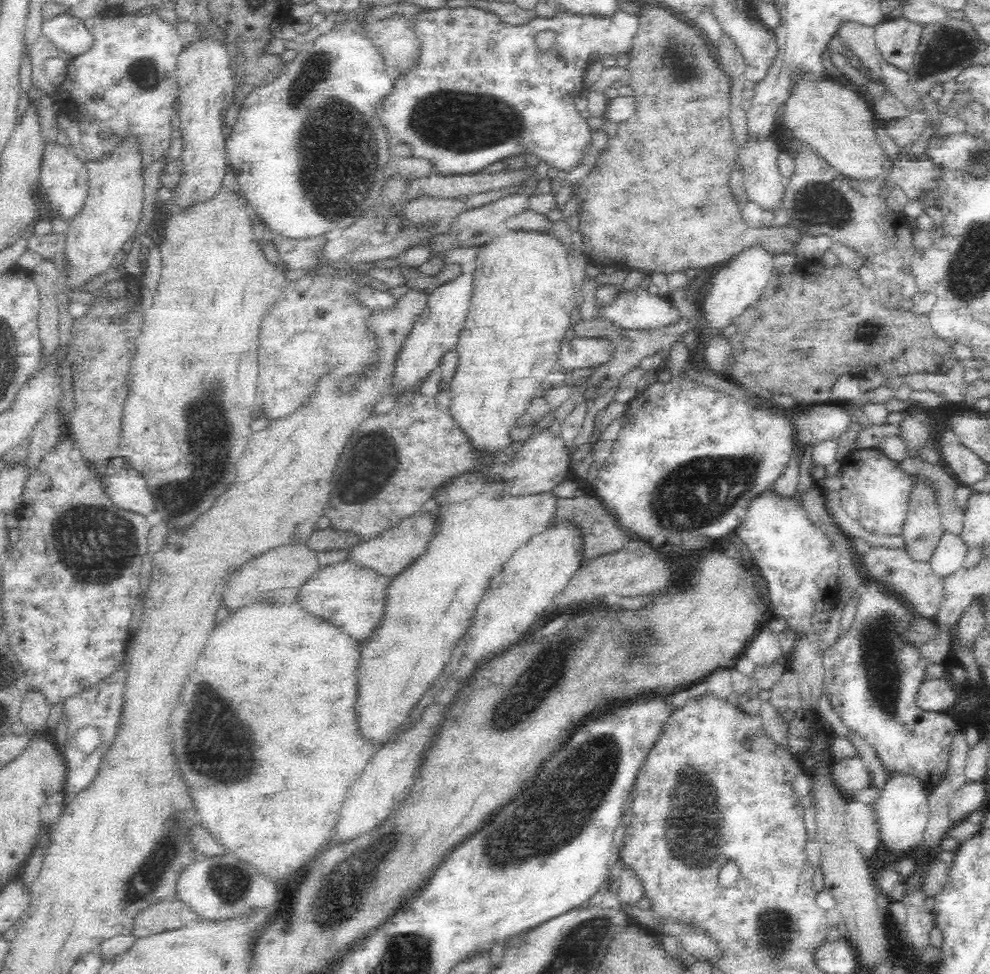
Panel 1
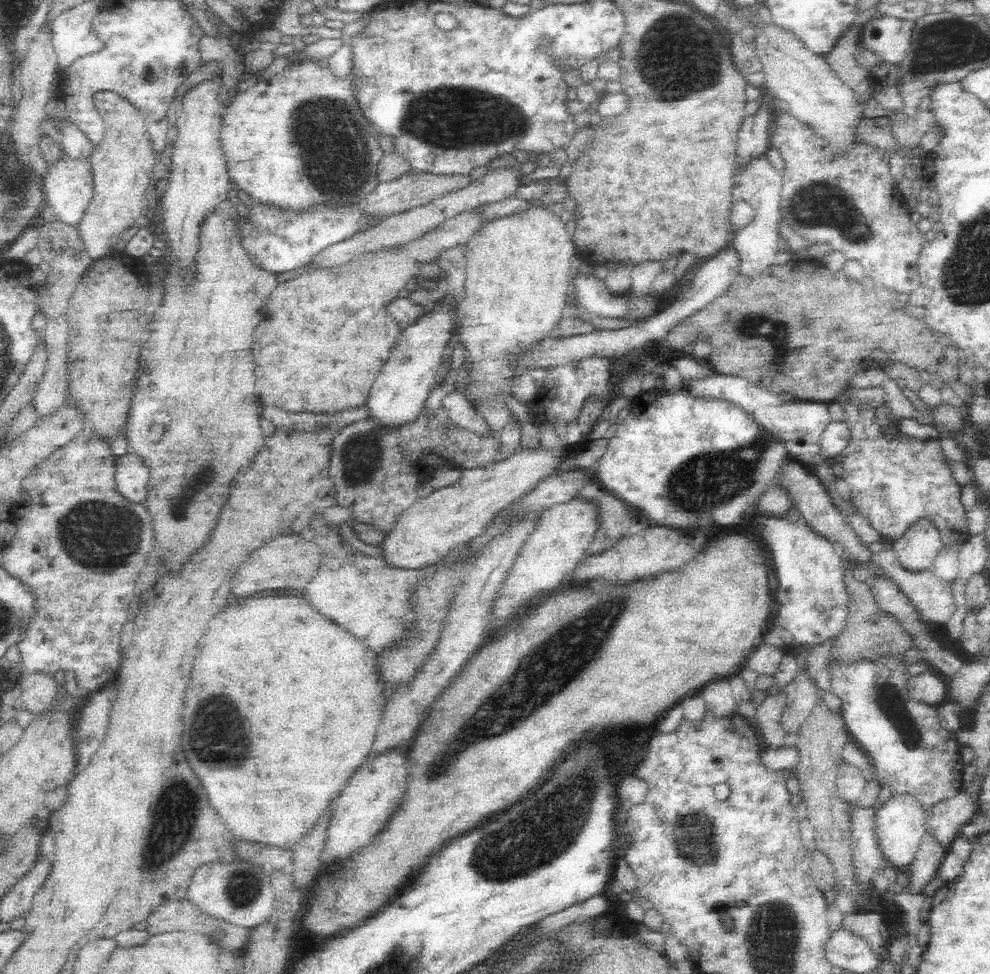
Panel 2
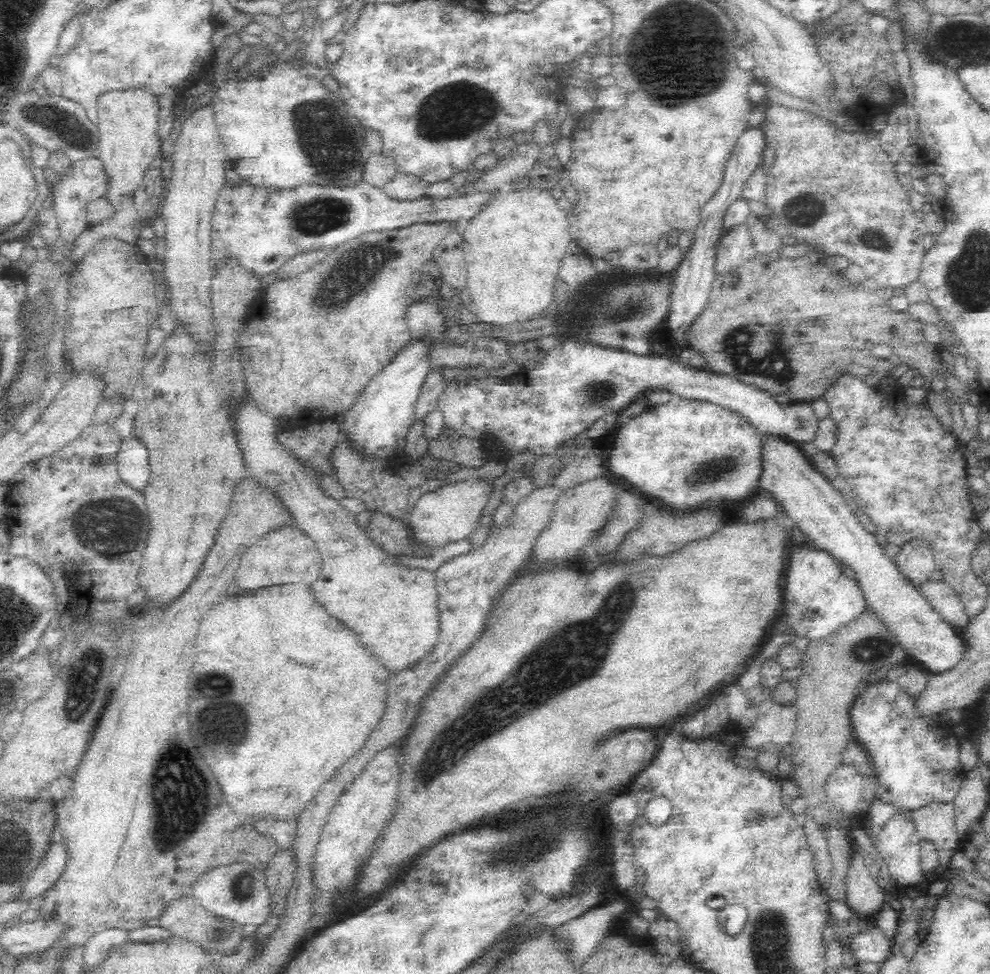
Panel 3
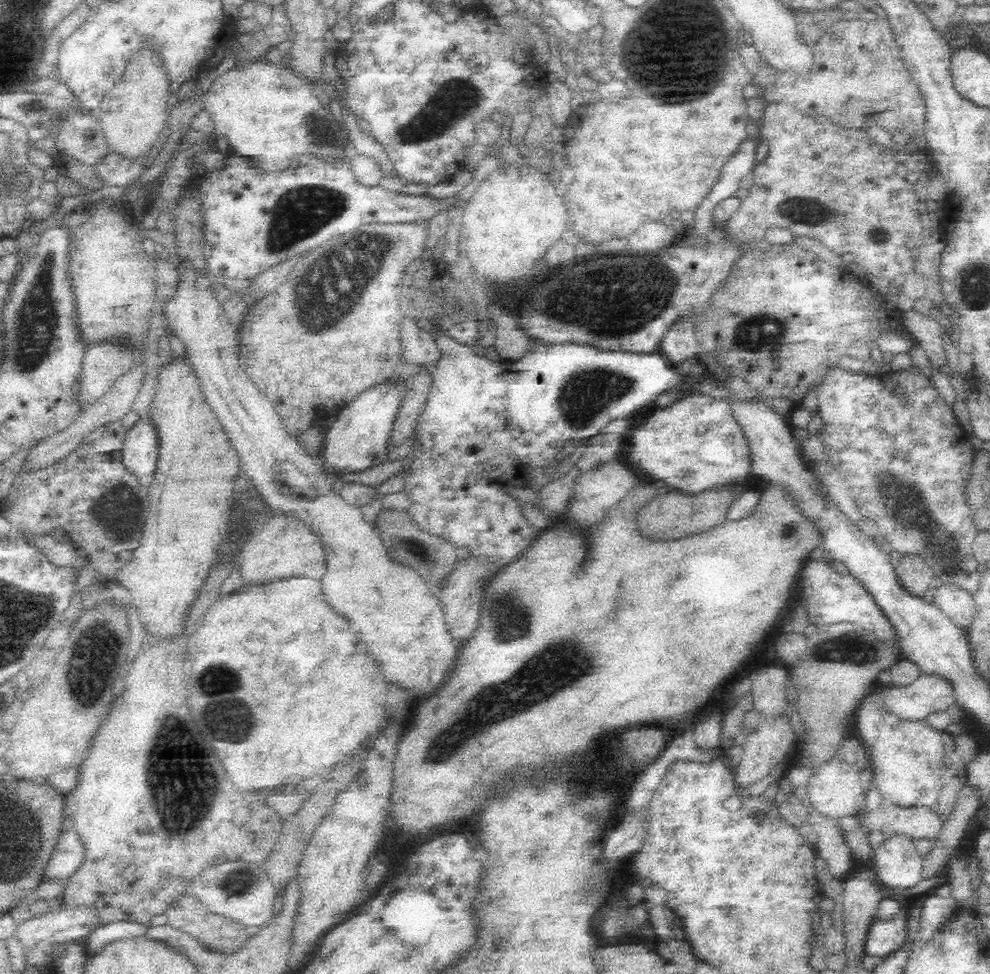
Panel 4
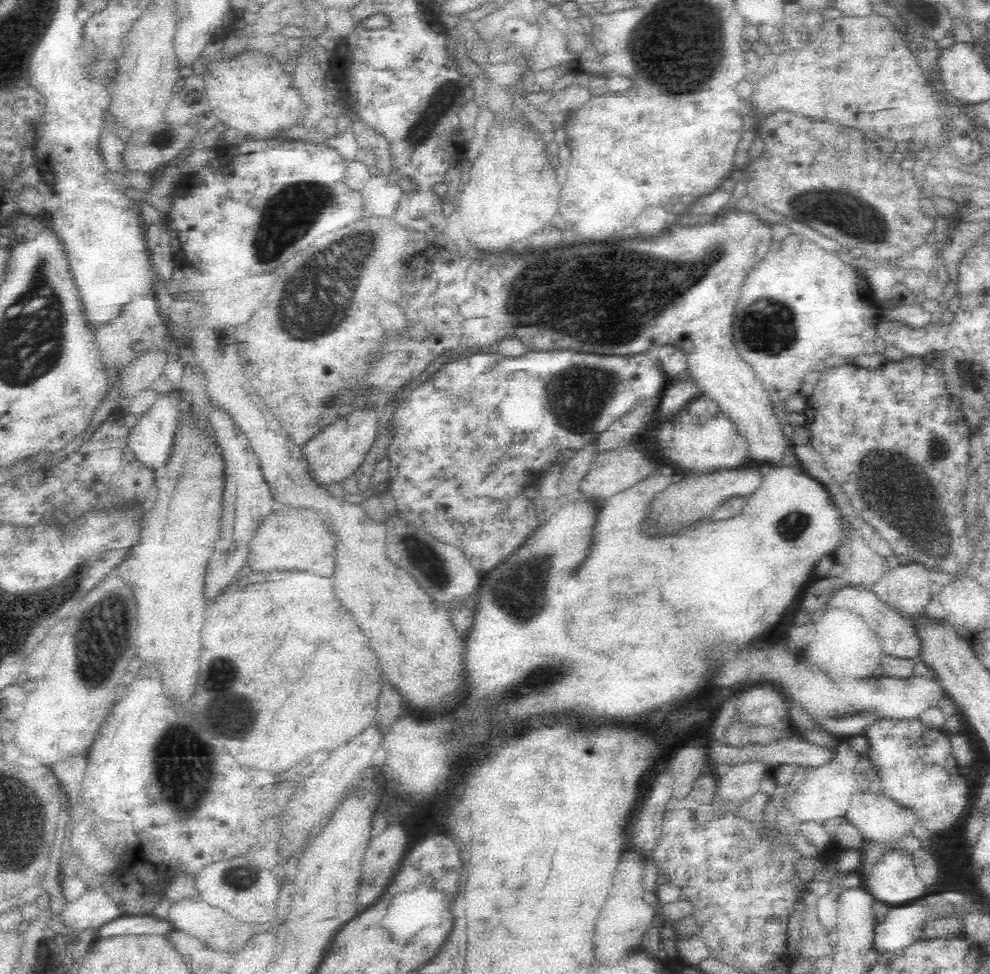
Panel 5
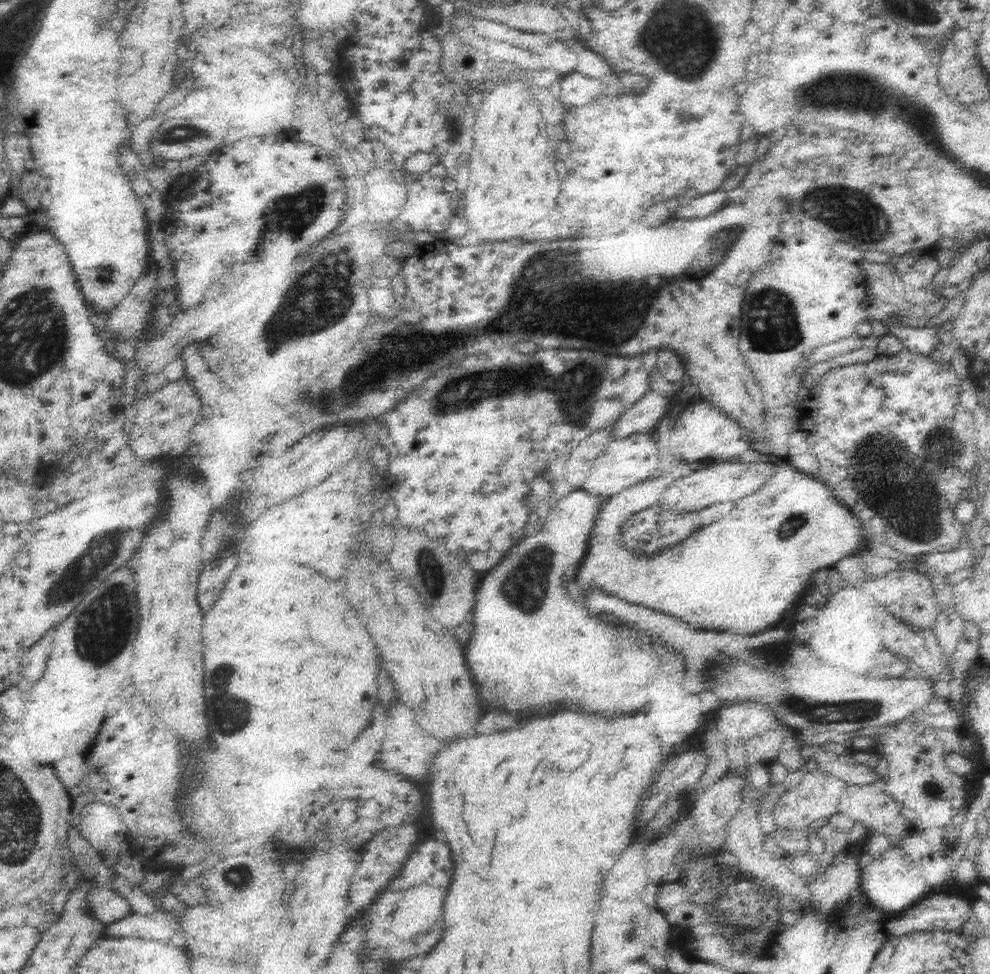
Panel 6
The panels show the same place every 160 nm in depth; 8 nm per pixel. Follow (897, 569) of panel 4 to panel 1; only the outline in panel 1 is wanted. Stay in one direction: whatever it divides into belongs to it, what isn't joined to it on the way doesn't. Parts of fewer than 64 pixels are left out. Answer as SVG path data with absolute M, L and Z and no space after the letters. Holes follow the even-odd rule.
M924 485L914 487L910 500L902 531L902 548L910 559L928 564L945 533L941 515L934 495Z

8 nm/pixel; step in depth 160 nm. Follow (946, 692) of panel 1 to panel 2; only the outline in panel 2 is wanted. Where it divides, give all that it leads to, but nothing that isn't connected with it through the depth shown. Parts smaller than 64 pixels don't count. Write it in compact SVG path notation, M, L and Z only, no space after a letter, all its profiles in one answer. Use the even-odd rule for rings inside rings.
M933 670L916 674L916 676L909 676L906 680L906 687L912 699L932 707L937 706L945 694L943 677Z

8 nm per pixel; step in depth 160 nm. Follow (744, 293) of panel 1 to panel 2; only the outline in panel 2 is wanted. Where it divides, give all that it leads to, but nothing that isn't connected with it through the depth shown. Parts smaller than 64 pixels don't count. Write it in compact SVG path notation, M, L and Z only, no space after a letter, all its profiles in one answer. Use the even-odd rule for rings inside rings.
M765 156L754 160L750 168L742 173L739 178L738 188L742 192L742 199L748 202L756 212L754 220L741 228L733 228L730 242L736 245L739 257L742 259L741 272L756 274L762 268L776 262L776 256L782 249L779 247L779 236L776 230L776 222L781 218L779 214L780 190L783 179L780 172L776 171Z

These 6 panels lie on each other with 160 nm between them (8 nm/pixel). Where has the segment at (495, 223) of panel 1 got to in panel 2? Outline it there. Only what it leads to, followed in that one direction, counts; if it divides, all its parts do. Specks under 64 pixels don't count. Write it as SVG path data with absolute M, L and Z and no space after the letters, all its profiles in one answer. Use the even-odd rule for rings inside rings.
M472 209L453 218L442 220L421 236L402 245L383 247L378 251L362 251L354 258L332 268L313 270L282 283L277 283L266 298L266 310L252 336L256 394L262 406L276 406L288 412L326 412L351 410L364 404L372 382L390 358L394 345L405 327L390 313L391 302L400 290L420 274L420 267L435 263L445 249L466 245L484 220Z

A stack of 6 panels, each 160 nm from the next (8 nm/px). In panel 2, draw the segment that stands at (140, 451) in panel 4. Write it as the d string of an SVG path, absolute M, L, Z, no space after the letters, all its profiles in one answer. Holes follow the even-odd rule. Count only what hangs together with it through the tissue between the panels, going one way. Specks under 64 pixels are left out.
M128 451L118 456L115 465L117 489L134 502L142 502L146 498L149 482L149 468L144 464L142 456L136 451Z

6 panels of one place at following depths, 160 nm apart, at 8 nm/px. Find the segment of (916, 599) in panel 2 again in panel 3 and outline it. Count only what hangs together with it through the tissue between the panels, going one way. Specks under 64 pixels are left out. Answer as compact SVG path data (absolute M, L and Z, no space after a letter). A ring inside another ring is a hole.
M931 578L917 587L946 622L958 628L962 628L969 623L971 616L966 612L962 598L941 579L933 580Z

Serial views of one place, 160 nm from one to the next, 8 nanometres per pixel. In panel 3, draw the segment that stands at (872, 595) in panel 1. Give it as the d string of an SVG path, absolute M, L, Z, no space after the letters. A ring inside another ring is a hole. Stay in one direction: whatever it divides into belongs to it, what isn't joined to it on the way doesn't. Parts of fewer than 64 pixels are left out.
M884 679L862 692L850 710L856 742L865 749L871 762L874 762L874 777L878 788L872 797L878 798L882 803L894 805L898 812L916 810L936 802L953 802L967 773L958 758L961 738L953 735L949 728L939 727L933 716L919 718L912 709L912 702L913 698L904 692L896 681Z

